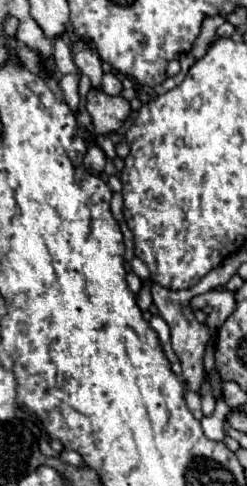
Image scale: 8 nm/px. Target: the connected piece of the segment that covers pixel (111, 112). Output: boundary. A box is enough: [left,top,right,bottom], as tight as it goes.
[87,90,131,136]

